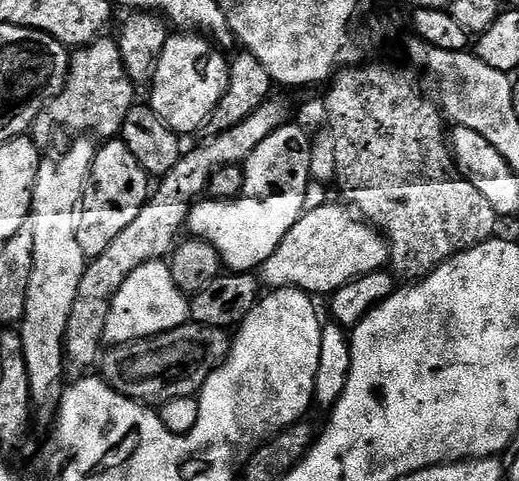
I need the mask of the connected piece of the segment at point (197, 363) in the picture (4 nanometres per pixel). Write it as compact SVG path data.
M189 322L169 332L163 332L157 336L147 336L145 340L131 340L125 344L111 345L99 357L98 372L115 392L120 392L123 396L128 396L132 400L139 400L145 406L156 406L174 398L196 396L204 387L208 375L224 362L231 350L232 336L225 329L211 328L210 326Z

